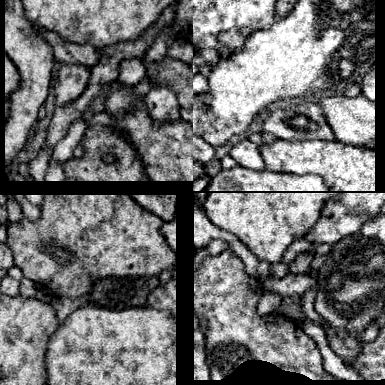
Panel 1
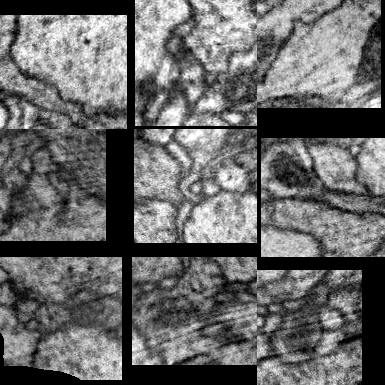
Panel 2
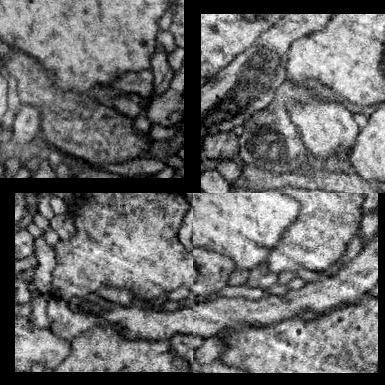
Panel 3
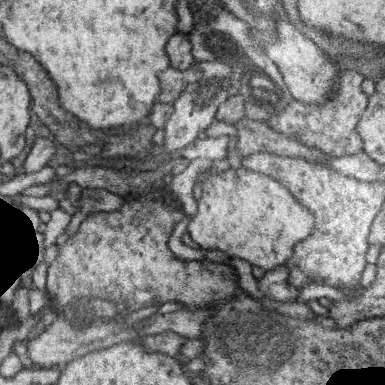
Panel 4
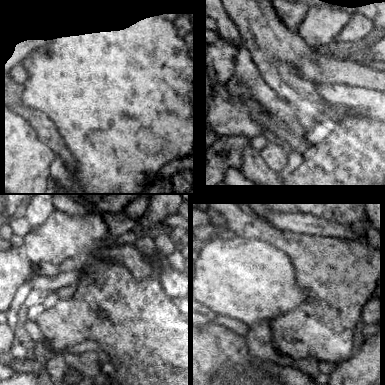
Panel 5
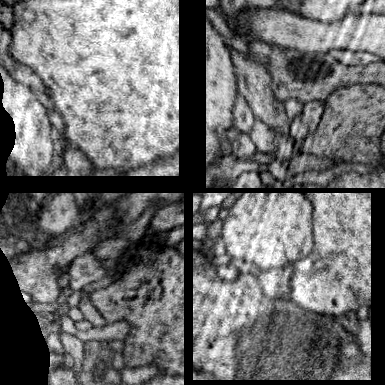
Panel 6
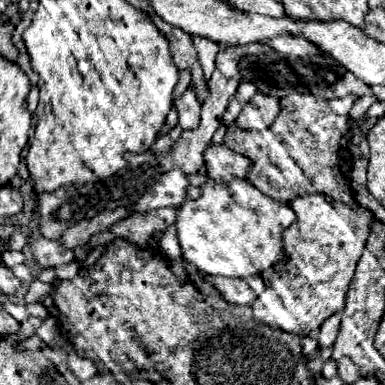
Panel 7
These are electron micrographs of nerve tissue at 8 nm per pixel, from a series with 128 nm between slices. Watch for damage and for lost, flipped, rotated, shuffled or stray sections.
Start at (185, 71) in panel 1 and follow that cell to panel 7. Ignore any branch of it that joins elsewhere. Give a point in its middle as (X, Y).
(260, 114)

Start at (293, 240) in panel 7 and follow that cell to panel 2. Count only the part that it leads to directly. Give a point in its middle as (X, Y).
(352, 237)

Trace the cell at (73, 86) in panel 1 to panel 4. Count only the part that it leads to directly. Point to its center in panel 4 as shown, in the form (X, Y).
(41, 152)

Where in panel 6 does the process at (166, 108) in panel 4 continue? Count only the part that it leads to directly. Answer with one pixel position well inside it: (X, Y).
(243, 147)

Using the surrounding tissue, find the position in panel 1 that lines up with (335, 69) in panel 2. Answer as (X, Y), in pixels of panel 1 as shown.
(329, 45)

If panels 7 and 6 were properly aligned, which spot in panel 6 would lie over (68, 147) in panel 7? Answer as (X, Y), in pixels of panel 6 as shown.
(102, 138)

